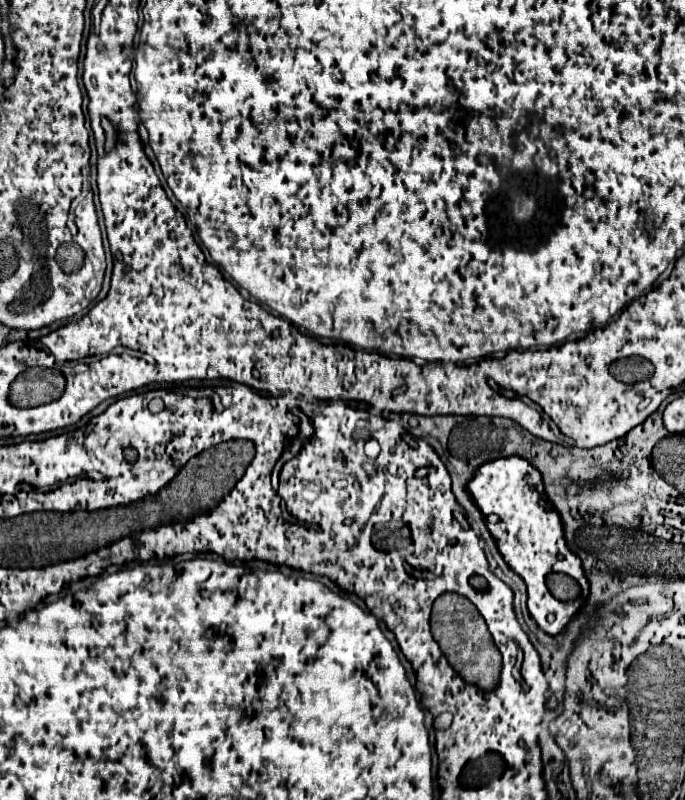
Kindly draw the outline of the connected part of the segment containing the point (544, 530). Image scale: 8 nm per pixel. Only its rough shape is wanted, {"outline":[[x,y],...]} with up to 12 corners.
{"outline":[[522,457],[476,469],[468,491],[528,611],[556,637],[582,609],[550,573],[590,589],[580,557]]}

